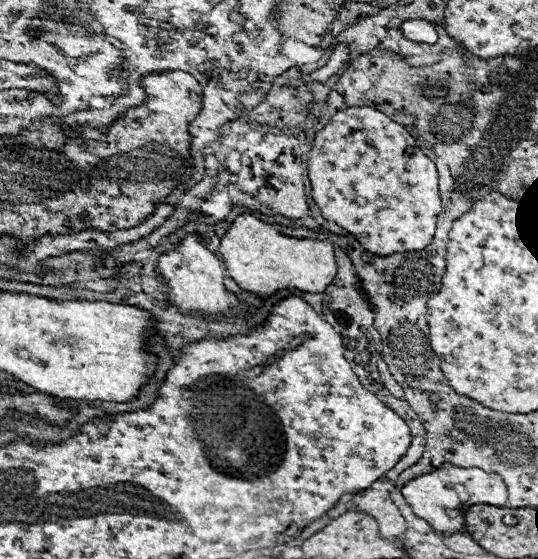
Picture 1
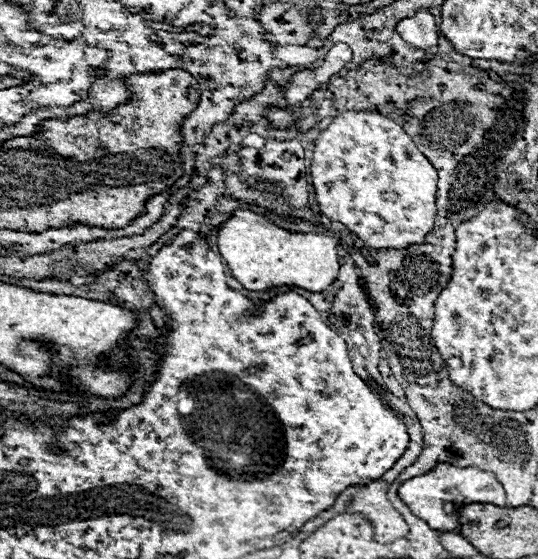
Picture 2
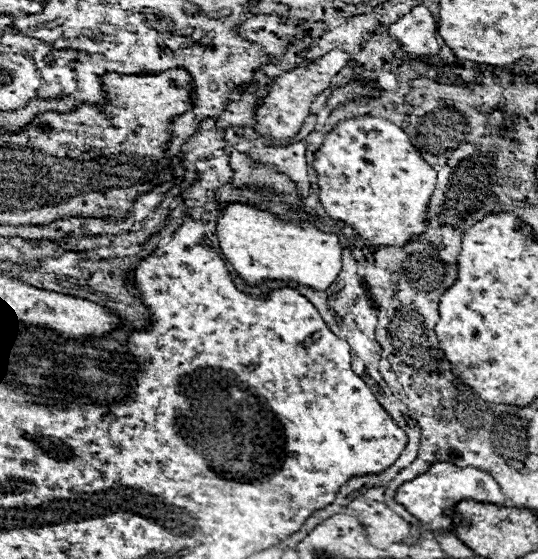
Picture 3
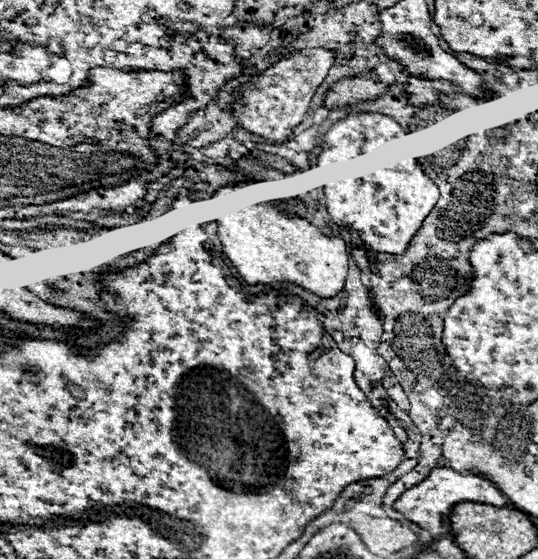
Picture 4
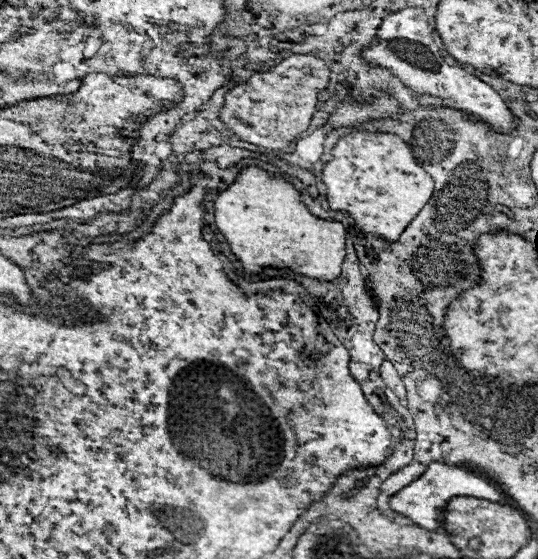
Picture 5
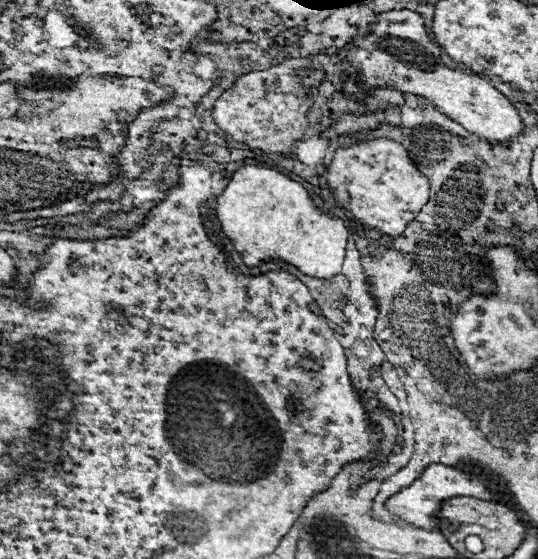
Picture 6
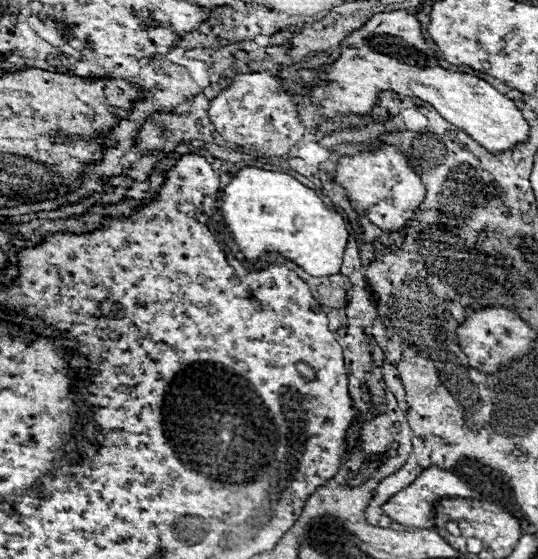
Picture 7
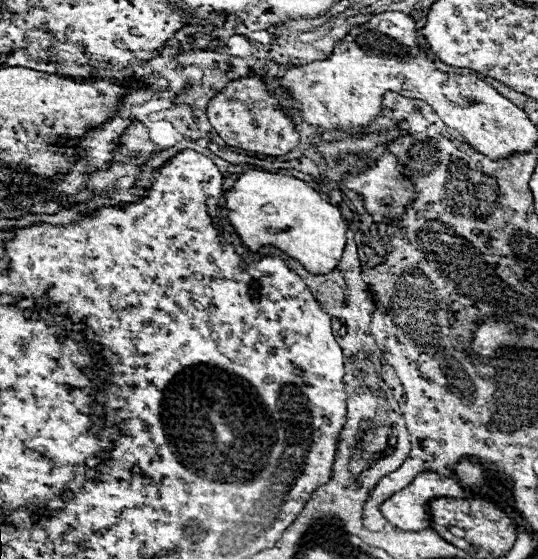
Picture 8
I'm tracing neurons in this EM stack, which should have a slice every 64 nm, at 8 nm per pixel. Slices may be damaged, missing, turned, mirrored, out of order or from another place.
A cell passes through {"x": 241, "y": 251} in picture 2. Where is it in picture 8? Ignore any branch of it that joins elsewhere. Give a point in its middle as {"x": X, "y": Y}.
{"x": 266, "y": 209}

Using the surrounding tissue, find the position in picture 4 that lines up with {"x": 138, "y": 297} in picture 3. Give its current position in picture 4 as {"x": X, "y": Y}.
{"x": 140, "y": 303}

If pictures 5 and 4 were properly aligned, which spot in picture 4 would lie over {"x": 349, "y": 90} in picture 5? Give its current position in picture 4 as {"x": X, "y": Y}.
{"x": 346, "y": 80}

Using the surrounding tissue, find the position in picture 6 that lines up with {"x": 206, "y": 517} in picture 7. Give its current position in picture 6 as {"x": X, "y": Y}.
{"x": 206, "y": 517}

